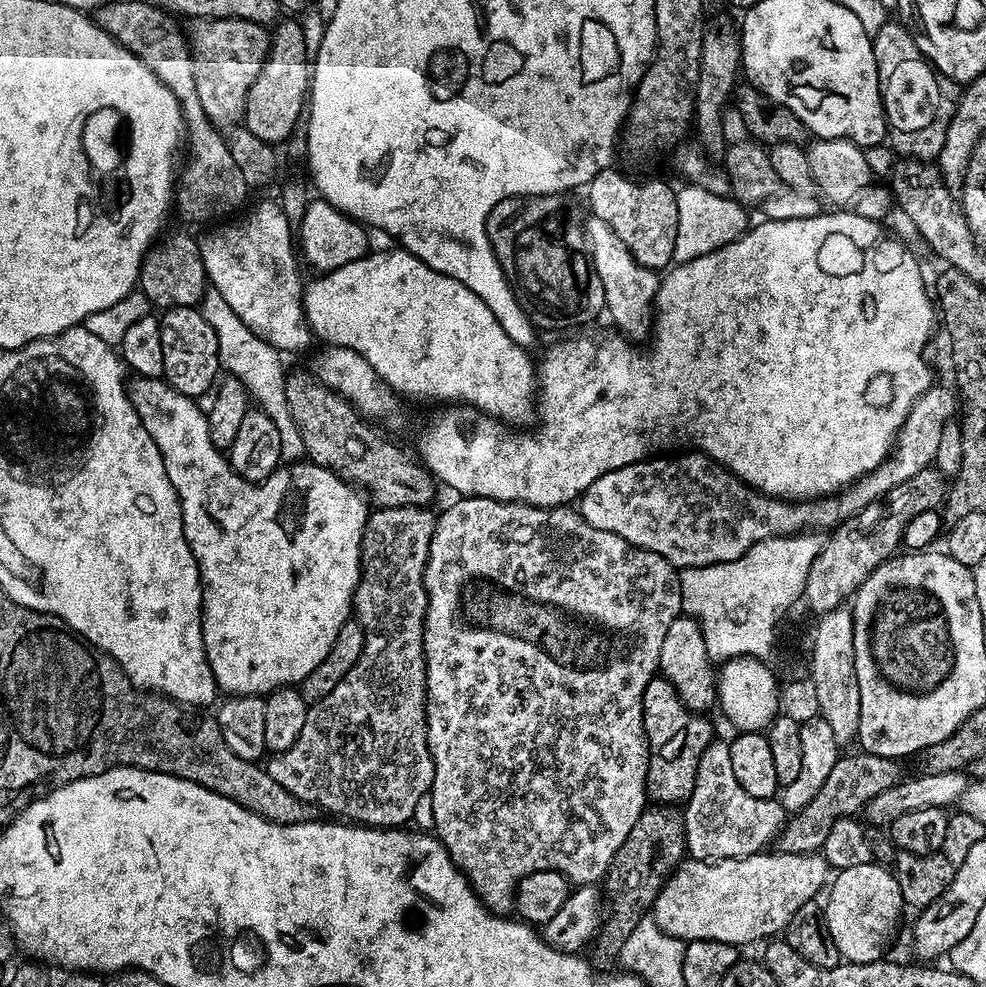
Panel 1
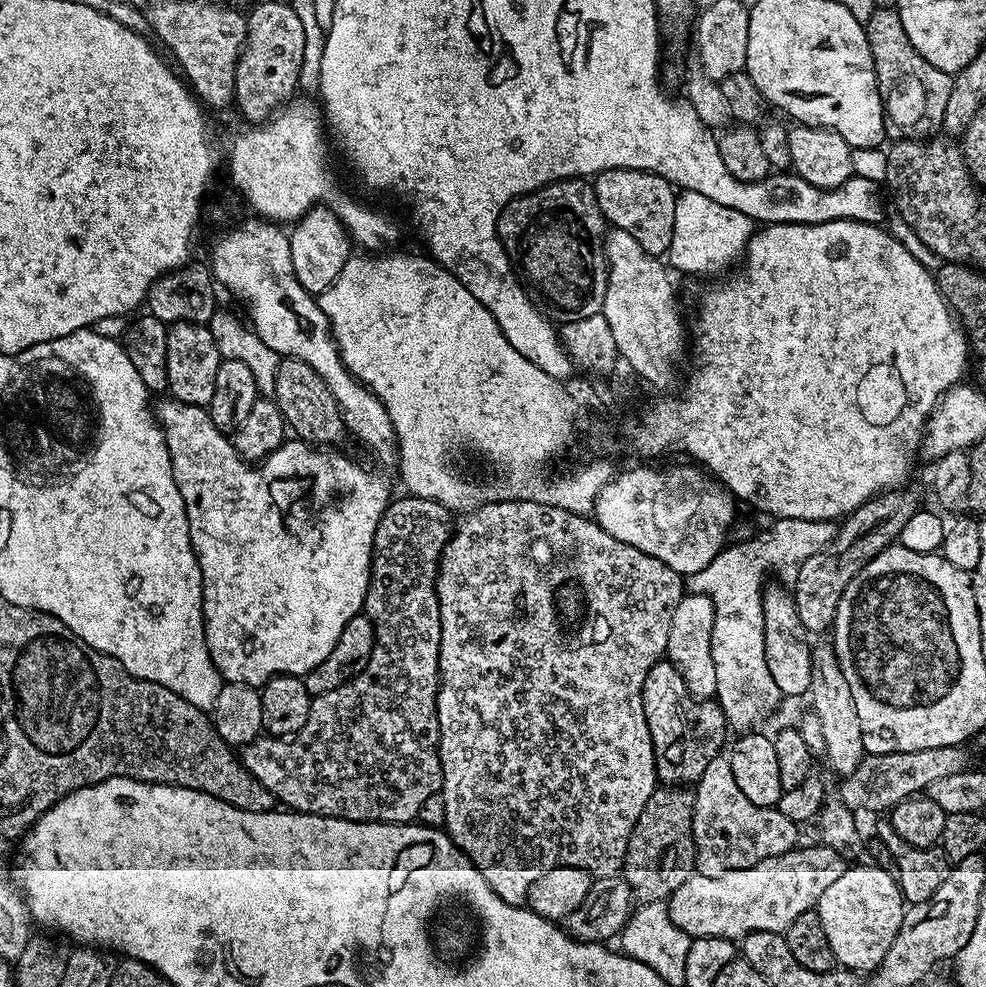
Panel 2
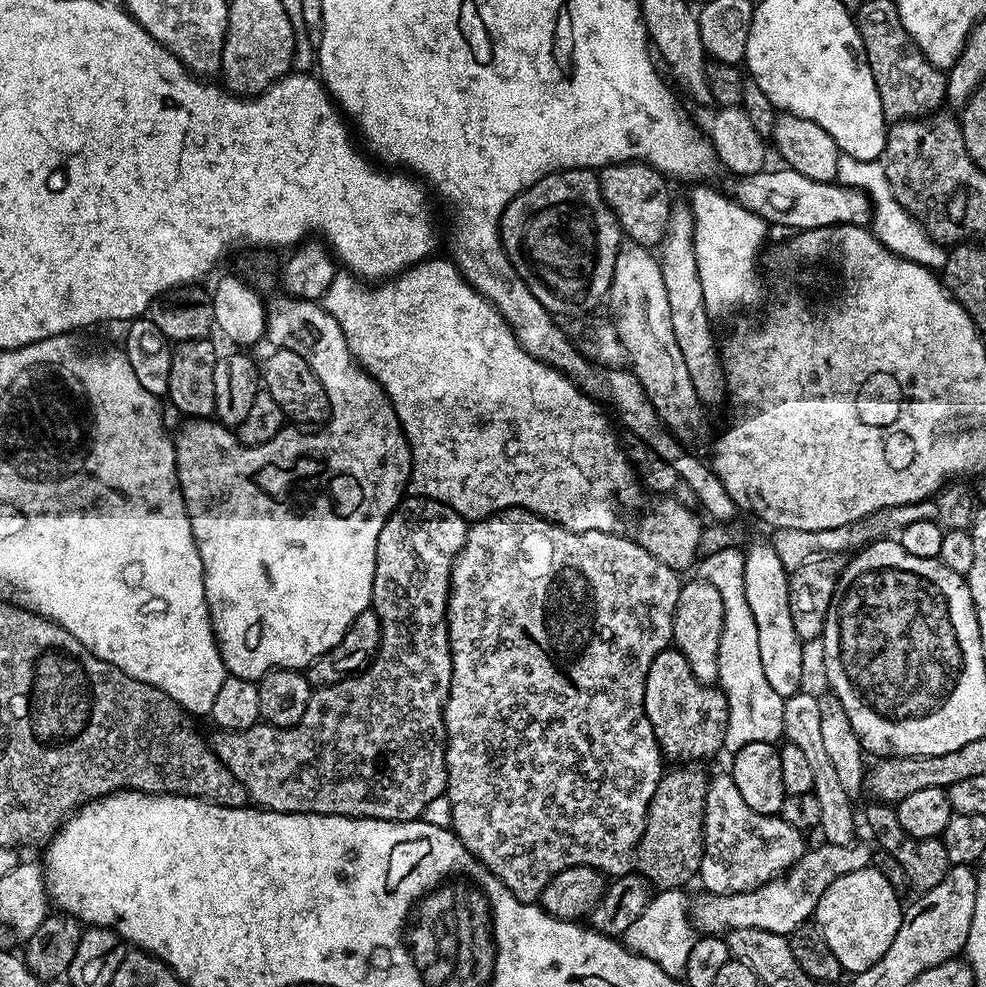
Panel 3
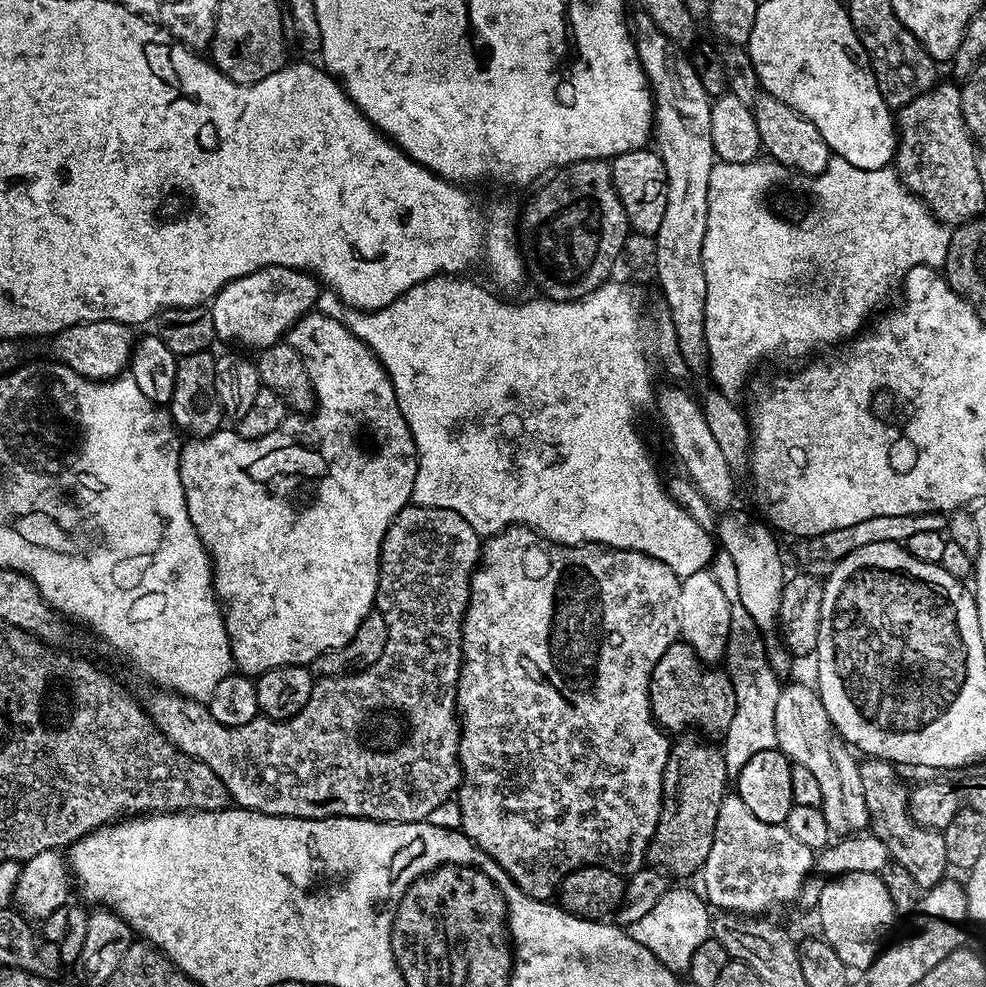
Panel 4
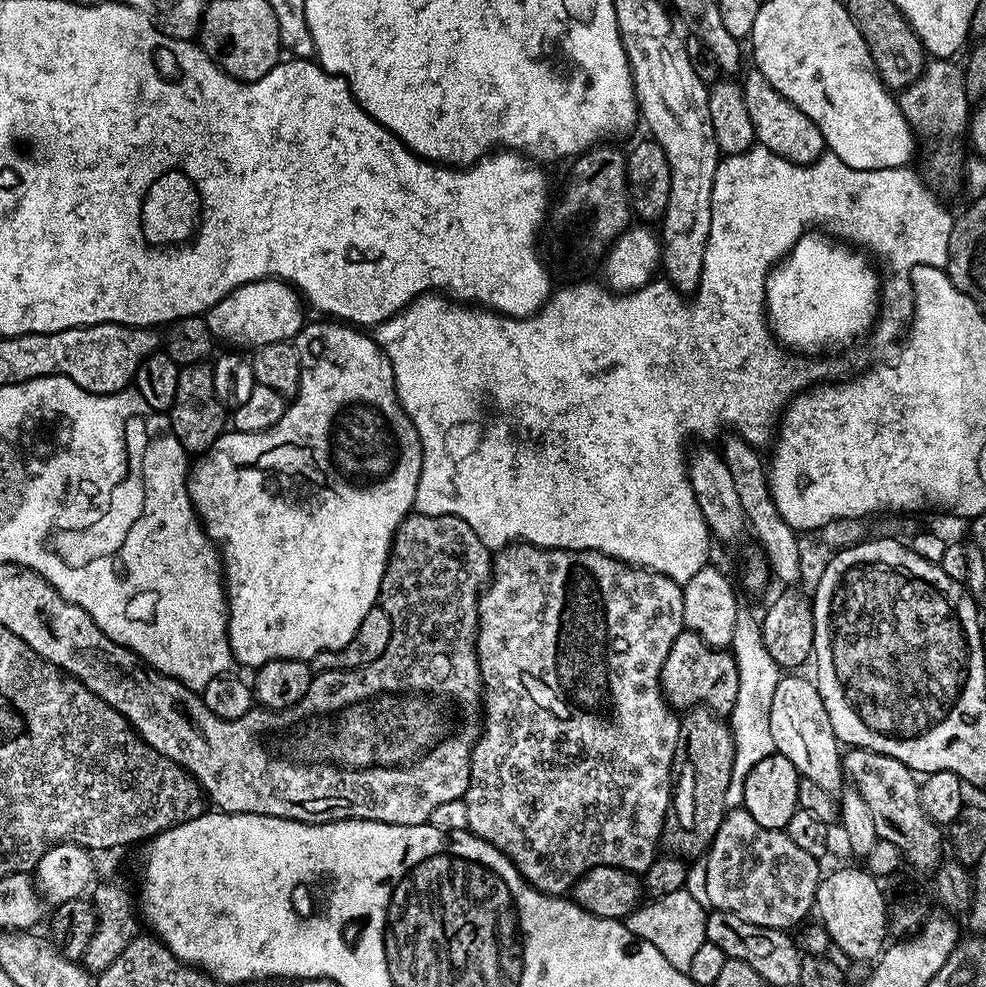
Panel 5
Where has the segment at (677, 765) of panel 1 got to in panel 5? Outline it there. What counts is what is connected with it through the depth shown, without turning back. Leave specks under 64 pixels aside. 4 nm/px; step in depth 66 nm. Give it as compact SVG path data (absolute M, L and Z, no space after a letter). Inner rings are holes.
M685 630L674 638L674 646L670 646L670 654L666 654L660 687L664 689L664 699L673 709L703 706L717 714L728 714L734 702L738 702L738 666L731 651L711 648L701 636Z

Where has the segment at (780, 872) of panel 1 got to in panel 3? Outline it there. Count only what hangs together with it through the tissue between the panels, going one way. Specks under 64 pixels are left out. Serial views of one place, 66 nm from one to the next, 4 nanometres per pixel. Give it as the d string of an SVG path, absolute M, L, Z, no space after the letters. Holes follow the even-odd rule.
M820 842L817 848L809 847L803 858L782 876L752 888L748 892L734 894L700 894L690 904L692 923L704 934L726 934L732 928L770 930L779 936L788 936L798 928L805 927L813 919L822 894L832 882L844 874L869 867L872 862L873 845L853 842L846 846L834 846Z

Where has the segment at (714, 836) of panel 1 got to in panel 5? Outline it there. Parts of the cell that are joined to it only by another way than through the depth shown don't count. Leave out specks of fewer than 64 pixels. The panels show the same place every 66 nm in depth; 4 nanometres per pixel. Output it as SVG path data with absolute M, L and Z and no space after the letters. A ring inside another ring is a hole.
M729 811L722 826L718 826L718 834L712 840L706 859L708 865L704 868L703 895L706 900L708 895L707 903L712 903L711 907L715 911L738 914L738 918L758 926L785 930L792 930L792 927L795 929L801 922L809 919L808 911L811 913L816 903L816 888L821 882L822 871L820 872L819 866L816 865L819 864L817 857L806 854L806 850L794 846L787 831L758 826L758 822L754 822L754 818L750 818L746 811Z

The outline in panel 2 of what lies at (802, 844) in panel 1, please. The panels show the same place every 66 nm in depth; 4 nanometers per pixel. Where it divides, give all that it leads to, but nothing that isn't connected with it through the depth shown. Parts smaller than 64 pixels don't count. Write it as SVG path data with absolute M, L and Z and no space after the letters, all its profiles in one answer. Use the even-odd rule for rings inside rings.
M955 744L930 750L865 755L859 766L839 781L841 784L838 799L857 814L884 811L887 813L904 800L927 793L930 782L938 782L950 774L969 771L966 749L967 747Z

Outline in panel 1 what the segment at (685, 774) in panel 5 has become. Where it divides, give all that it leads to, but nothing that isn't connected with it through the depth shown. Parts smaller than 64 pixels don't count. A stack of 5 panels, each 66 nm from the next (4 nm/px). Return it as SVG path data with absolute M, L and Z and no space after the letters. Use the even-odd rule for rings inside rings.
M672 806L645 807L638 822L634 822L630 834L626 834L626 842L618 846L618 854L614 854L602 881L603 891L607 899L609 896L612 901L609 904L607 901L606 915L594 940L596 949L593 950L591 959L597 965L611 965L608 963L611 960L613 963L619 957L622 942L626 942L626 938L630 938L630 930L634 930L634 926L638 926L638 922L645 919L665 880L671 876L685 856L683 815Z

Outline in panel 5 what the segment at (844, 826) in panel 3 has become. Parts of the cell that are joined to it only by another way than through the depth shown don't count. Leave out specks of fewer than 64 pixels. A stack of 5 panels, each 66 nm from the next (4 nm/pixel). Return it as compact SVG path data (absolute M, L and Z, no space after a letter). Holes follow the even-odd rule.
M800 674L781 675L778 686L774 690L774 700L770 702L770 738L774 738L777 752L781 752L790 762L794 762L796 771L803 779L822 786L822 790L836 794L845 787L846 777L842 765L842 745L834 734L834 726L830 726L830 714L826 714L826 706L811 679L803 680Z

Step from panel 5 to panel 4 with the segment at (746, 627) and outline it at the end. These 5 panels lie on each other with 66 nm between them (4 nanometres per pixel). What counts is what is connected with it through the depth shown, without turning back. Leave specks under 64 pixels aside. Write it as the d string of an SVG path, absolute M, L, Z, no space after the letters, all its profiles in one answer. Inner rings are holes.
M723 550L717 552L710 565L710 571L718 586L722 586L726 598L732 601L726 671L732 678L732 685L736 687L736 709L734 722L730 722L727 732L722 737L722 751L728 775L734 778L742 770L742 766L746 766L746 762L750 762L750 758L758 754L758 750L770 750L776 747L774 710L778 707L782 680L768 665L766 644L765 641L760 641L763 640L762 633L756 629L754 618L746 614L746 606L742 606L742 602L738 600L738 570L734 568L734 558L730 558L730 554Z

